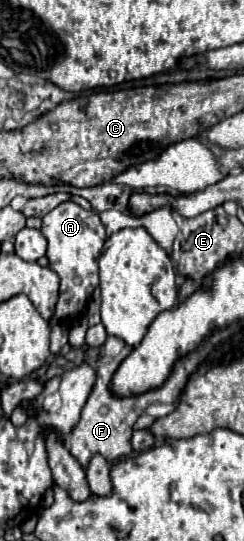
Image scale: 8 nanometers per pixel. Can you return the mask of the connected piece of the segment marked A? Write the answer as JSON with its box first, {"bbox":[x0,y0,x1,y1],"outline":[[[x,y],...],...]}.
{"bbox":[40,201,106,323],"outline":[[[64,201],[48,215],[44,215],[40,231],[48,239],[46,257],[50,259],[50,269],[60,277],[60,297],[50,323],[78,321],[80,313],[92,297],[94,287],[98,287],[98,257],[106,241],[104,225],[94,211],[86,211],[74,201]]]}

